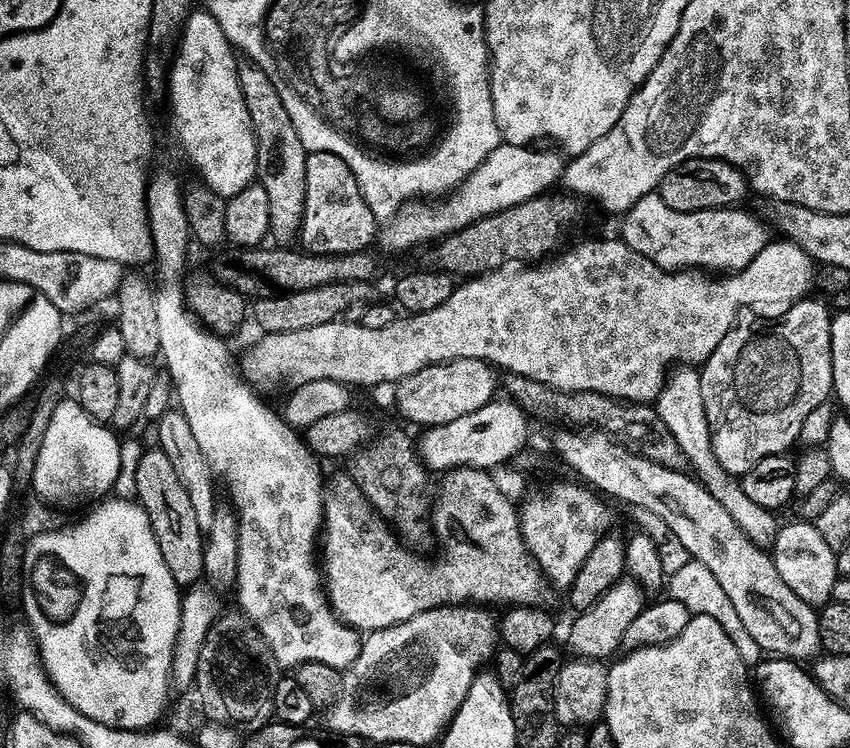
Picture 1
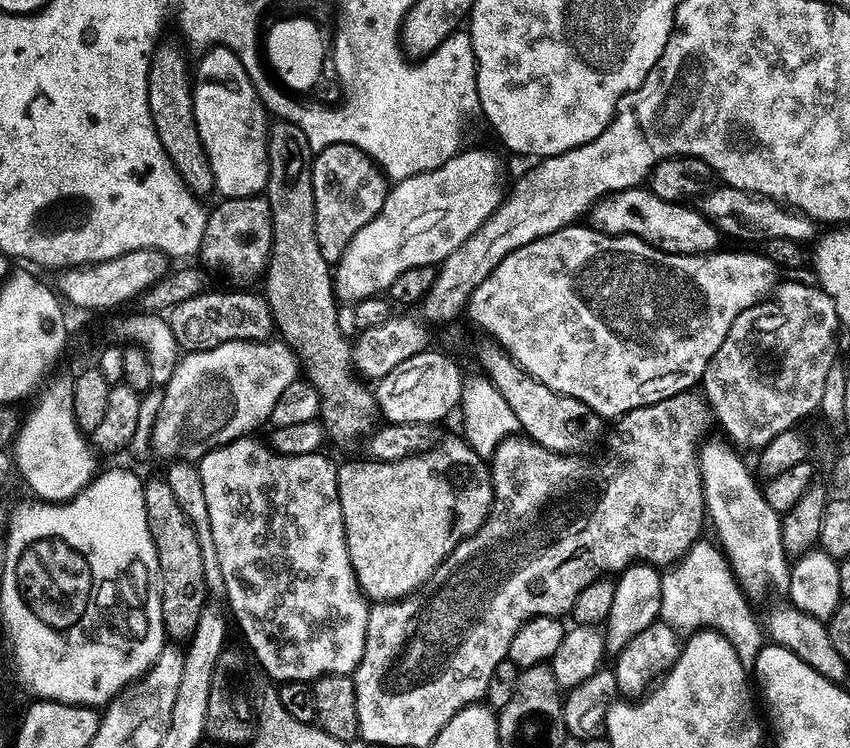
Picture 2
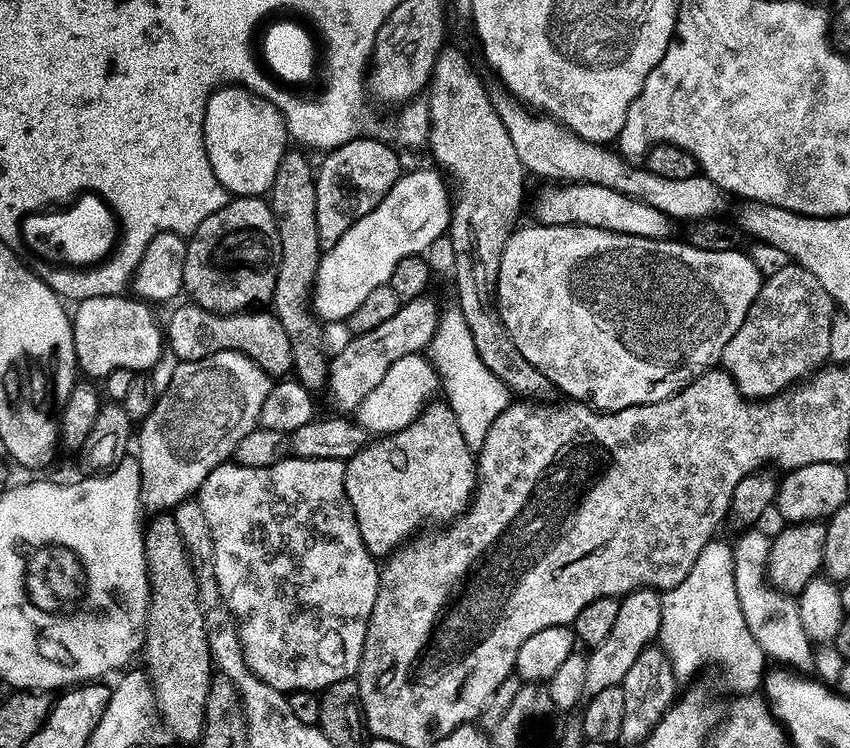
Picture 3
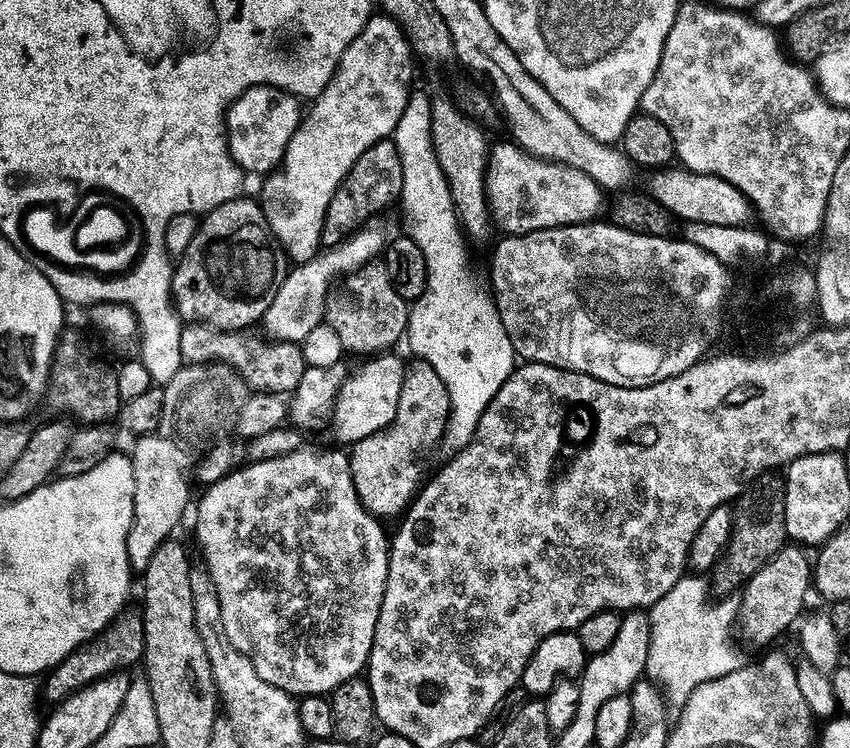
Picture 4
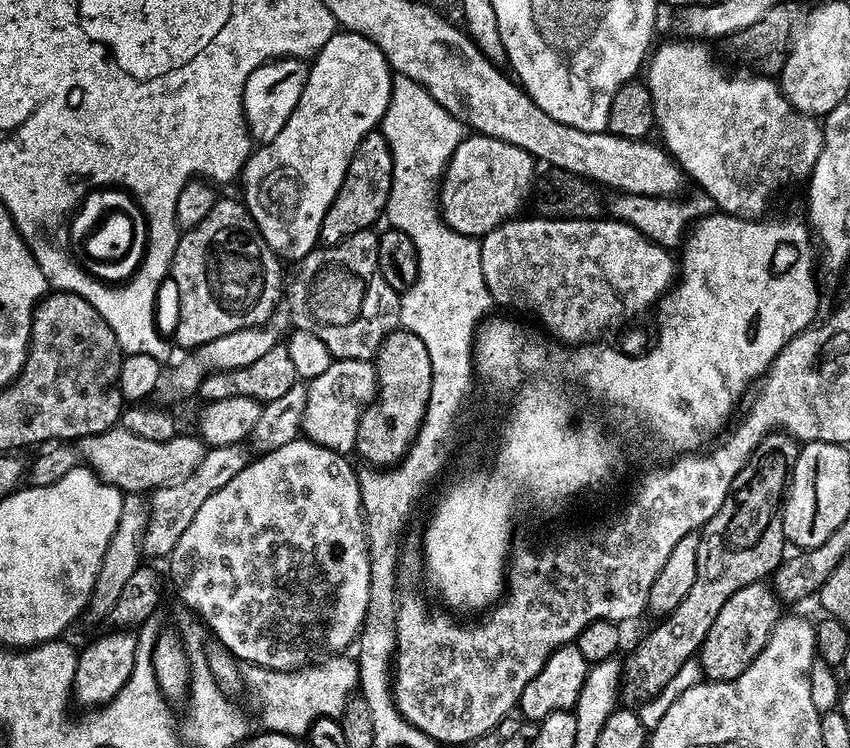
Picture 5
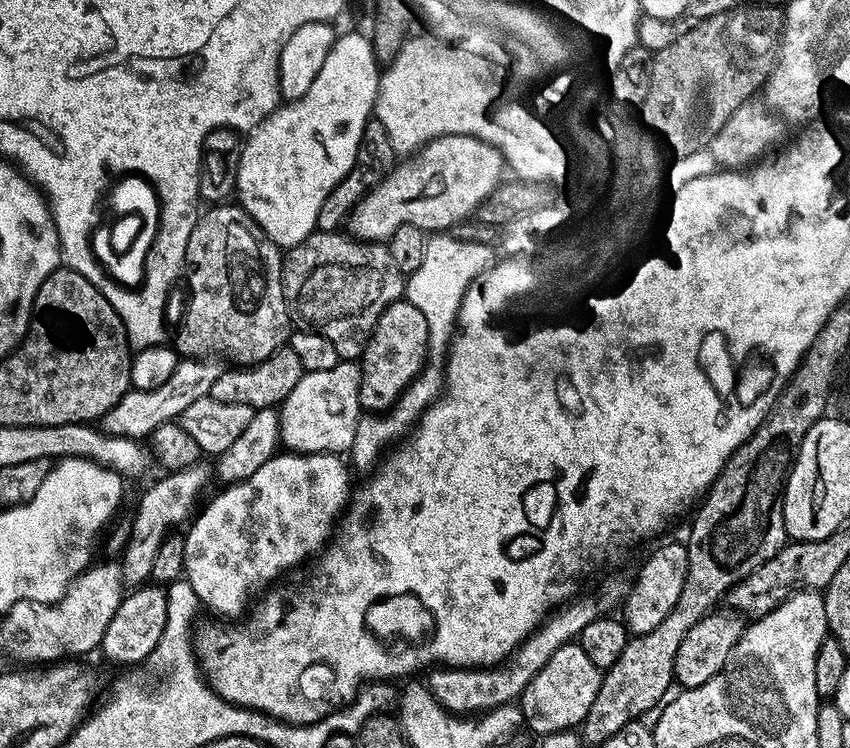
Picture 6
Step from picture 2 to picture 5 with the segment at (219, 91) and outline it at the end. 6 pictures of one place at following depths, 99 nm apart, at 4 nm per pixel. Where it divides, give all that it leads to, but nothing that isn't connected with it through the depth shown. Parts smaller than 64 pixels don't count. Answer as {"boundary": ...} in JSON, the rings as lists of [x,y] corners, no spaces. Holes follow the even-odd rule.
{"boundary":[[[286,56],[275,60],[268,60],[262,66],[258,66],[246,78],[244,83],[244,122],[248,129],[248,135],[253,141],[260,144],[269,144],[286,126],[286,118],[294,114],[298,106],[298,98],[302,98],[302,90],[306,86],[309,65],[303,59]]]}

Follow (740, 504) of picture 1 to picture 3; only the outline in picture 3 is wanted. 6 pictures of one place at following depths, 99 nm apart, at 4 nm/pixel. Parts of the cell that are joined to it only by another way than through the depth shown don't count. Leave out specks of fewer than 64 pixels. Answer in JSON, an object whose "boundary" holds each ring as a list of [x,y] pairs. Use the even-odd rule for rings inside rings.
{"boundary":[[[744,530],[732,544],[734,558],[734,580],[738,590],[738,602],[742,606],[742,614],[746,618],[746,626],[750,626],[750,634],[762,646],[765,657],[780,666],[787,666],[800,674],[813,671],[813,641],[808,639],[802,626],[800,605],[791,596],[786,596],[773,588],[768,582],[768,545],[769,537],[756,530]]]}

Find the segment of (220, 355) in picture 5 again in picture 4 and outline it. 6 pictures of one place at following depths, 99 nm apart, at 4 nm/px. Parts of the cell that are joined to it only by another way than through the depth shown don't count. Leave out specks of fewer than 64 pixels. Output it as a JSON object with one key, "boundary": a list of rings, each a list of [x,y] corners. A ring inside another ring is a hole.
{"boundary":[[[365,226],[359,232],[353,232],[347,240],[343,240],[341,244],[321,251],[315,258],[308,260],[305,264],[296,264],[293,272],[283,277],[278,286],[278,290],[274,294],[274,302],[270,302],[270,306],[266,310],[262,321],[263,331],[267,333],[272,340],[285,340],[291,344],[300,344],[306,338],[306,334],[310,334],[310,330],[314,330],[314,326],[322,323],[326,316],[326,309],[330,303],[328,297],[328,287],[332,284],[335,276],[341,278],[347,277],[356,271],[357,268],[363,268],[373,258],[379,257],[386,247],[386,239],[384,240],[384,232],[380,228],[372,228],[373,226]]]}

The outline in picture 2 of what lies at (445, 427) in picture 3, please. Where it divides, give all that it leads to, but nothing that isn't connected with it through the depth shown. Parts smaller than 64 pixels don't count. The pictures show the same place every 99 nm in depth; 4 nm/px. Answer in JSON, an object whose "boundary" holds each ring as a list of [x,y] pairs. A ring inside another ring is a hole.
{"boundary":[[[459,435],[448,436],[444,441],[423,451],[417,455],[410,455],[394,461],[380,461],[371,458],[348,458],[337,467],[336,477],[338,478],[338,498],[342,508],[342,518],[344,519],[344,529],[346,530],[346,546],[350,550],[350,562],[356,571],[356,580],[360,584],[360,589],[372,602],[383,602],[386,600],[398,600],[415,593],[423,583],[424,585],[431,579],[434,570],[445,560],[454,550],[454,546],[461,540],[471,536],[473,532],[479,530],[481,523],[487,518],[488,511],[492,508],[492,473],[489,465],[480,457],[468,441]]]}

